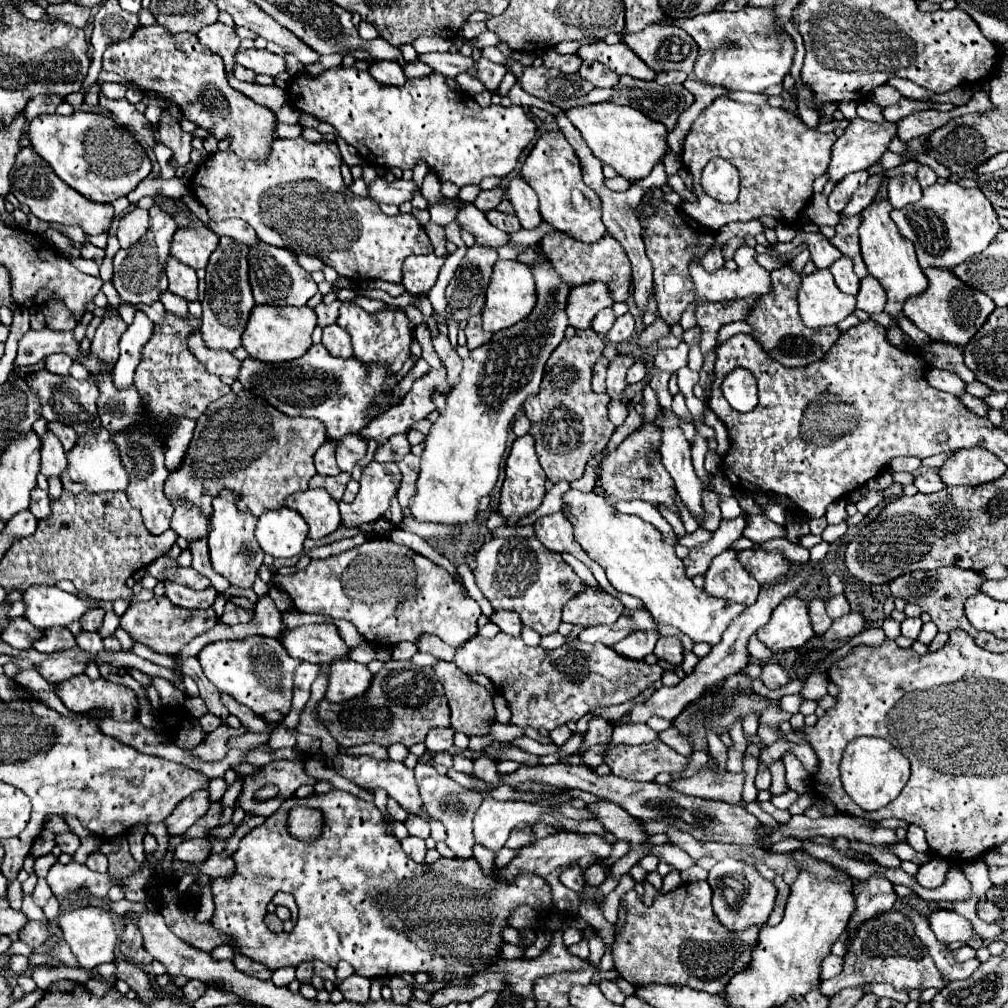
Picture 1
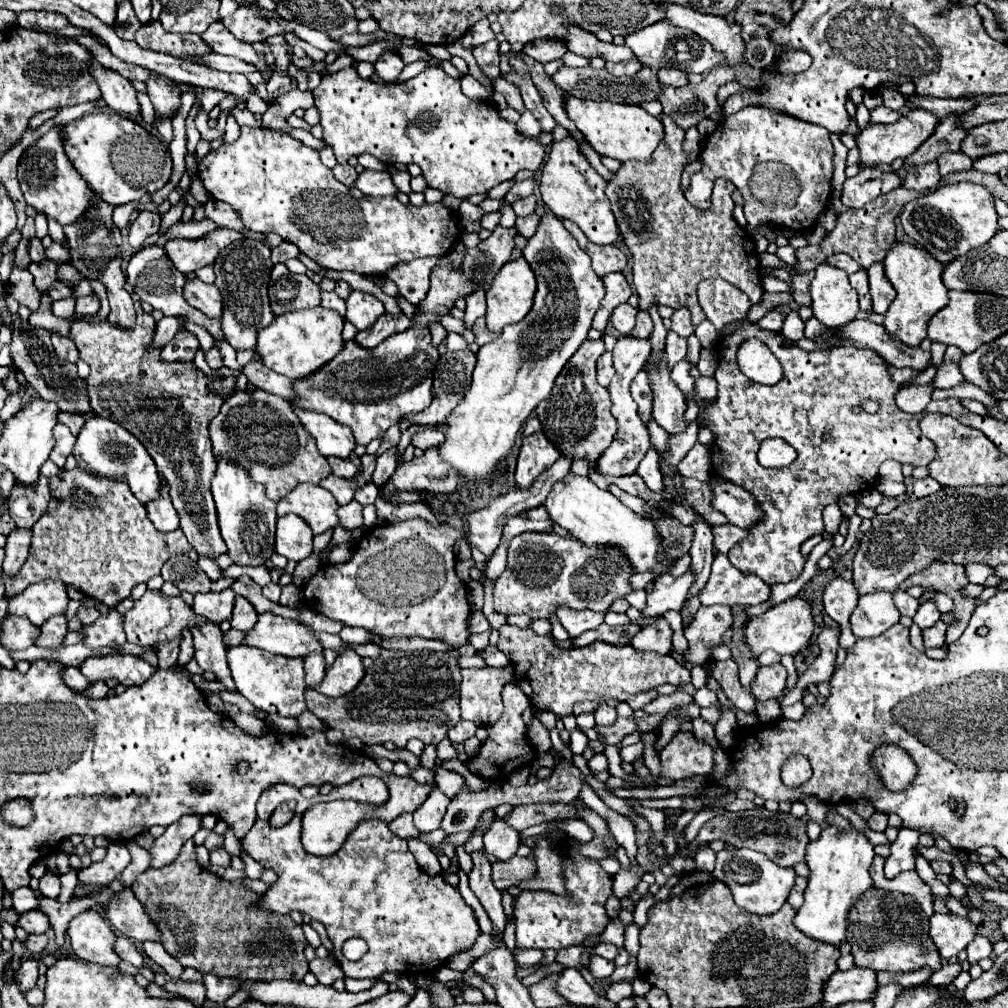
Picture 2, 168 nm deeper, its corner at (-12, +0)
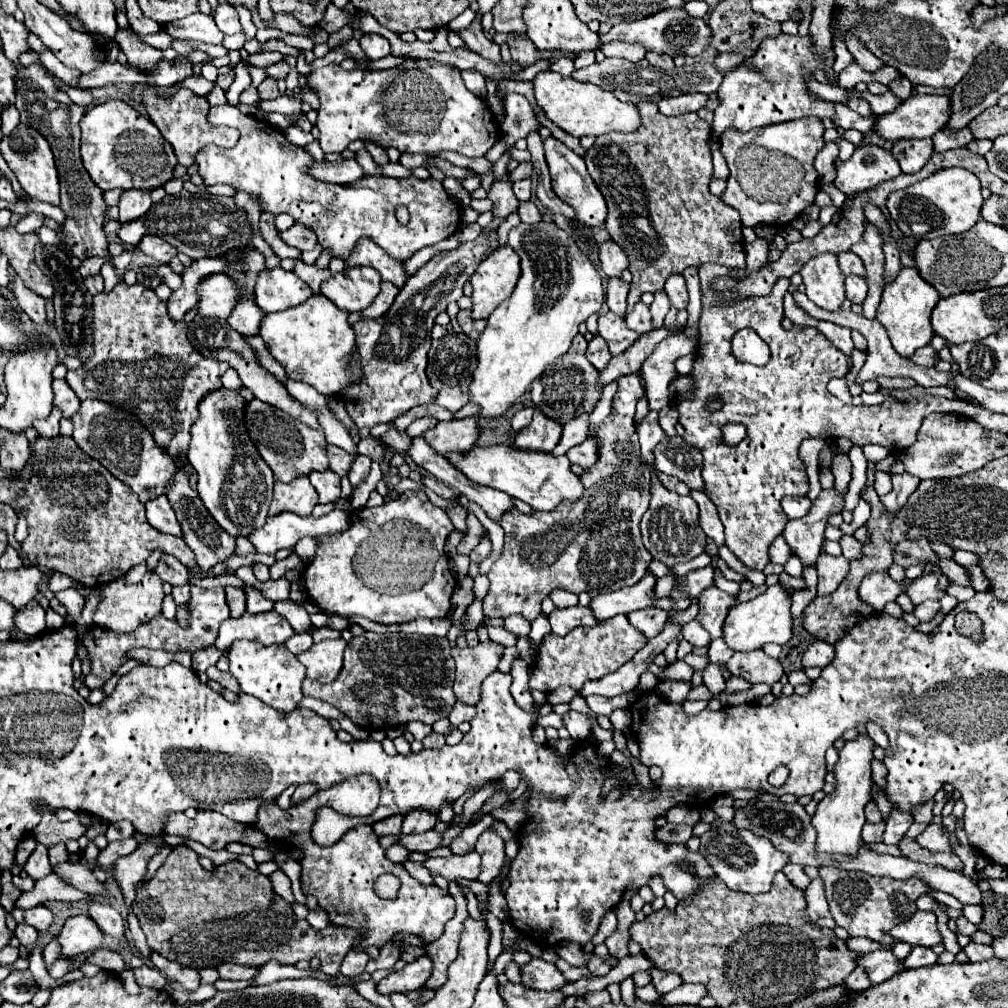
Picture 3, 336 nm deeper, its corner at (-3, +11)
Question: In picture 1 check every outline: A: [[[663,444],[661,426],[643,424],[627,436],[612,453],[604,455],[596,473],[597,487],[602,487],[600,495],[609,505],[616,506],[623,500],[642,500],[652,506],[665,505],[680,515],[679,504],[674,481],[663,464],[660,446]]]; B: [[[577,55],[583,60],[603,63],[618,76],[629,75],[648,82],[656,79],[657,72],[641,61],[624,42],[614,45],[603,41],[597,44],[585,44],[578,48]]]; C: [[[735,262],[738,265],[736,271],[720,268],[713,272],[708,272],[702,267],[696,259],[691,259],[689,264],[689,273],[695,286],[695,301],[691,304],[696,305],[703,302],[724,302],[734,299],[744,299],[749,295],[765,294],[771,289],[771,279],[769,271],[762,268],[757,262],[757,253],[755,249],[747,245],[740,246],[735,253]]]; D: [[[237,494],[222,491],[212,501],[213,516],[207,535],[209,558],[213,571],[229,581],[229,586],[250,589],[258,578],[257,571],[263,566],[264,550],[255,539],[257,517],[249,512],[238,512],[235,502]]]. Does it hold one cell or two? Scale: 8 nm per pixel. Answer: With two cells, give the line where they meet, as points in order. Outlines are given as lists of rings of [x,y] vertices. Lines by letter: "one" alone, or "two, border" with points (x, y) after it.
A: one
B: one
C: one
D: one

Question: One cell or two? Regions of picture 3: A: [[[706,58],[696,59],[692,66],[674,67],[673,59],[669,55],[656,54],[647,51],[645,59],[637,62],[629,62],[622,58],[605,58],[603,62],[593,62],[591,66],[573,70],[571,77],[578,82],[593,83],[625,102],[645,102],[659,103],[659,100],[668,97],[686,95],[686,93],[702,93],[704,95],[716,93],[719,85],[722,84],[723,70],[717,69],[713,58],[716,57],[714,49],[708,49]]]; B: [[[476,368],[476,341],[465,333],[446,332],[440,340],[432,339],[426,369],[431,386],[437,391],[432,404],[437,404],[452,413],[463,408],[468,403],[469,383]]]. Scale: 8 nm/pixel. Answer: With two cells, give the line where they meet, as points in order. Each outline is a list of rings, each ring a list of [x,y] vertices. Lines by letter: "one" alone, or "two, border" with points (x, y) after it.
A: two, border (645, 59), (652, 67), (663, 70), (673, 67)
B: one

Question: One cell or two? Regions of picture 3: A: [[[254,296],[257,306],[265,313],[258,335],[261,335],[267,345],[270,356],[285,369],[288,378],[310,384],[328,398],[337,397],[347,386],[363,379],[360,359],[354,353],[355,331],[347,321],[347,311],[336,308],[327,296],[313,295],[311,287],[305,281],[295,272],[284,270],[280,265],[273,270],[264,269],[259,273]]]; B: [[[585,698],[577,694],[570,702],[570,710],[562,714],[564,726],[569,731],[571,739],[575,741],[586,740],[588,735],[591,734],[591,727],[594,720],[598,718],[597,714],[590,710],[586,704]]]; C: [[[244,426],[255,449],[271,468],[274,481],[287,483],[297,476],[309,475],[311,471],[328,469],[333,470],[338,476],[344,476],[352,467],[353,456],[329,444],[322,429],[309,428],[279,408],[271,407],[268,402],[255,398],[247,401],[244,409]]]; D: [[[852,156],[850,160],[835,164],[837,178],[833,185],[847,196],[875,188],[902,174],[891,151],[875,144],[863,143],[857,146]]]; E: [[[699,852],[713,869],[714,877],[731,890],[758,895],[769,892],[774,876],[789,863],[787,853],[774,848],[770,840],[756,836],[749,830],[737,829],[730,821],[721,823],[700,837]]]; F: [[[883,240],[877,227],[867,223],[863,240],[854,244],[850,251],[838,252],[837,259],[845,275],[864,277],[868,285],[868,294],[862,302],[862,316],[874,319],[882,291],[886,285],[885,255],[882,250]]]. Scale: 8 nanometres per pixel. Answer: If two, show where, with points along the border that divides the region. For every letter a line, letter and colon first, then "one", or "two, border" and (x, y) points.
A: two, border (314, 295), (311, 295), (297, 305), (265, 313)
B: two, border (570, 710), (574, 709), (581, 713), (586, 713), (593, 720)
C: two, border (328, 443), (325, 446), (325, 452), (329, 468)
D: one
E: one
F: two, border (850, 251), (862, 262), (864, 277)

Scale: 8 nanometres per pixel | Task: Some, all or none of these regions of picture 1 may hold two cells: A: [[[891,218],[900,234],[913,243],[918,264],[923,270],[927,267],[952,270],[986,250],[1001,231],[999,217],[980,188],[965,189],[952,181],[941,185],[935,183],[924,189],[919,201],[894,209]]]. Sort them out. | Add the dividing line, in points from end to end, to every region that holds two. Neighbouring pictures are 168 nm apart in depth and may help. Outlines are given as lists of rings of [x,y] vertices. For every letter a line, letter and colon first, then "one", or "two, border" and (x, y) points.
A: one

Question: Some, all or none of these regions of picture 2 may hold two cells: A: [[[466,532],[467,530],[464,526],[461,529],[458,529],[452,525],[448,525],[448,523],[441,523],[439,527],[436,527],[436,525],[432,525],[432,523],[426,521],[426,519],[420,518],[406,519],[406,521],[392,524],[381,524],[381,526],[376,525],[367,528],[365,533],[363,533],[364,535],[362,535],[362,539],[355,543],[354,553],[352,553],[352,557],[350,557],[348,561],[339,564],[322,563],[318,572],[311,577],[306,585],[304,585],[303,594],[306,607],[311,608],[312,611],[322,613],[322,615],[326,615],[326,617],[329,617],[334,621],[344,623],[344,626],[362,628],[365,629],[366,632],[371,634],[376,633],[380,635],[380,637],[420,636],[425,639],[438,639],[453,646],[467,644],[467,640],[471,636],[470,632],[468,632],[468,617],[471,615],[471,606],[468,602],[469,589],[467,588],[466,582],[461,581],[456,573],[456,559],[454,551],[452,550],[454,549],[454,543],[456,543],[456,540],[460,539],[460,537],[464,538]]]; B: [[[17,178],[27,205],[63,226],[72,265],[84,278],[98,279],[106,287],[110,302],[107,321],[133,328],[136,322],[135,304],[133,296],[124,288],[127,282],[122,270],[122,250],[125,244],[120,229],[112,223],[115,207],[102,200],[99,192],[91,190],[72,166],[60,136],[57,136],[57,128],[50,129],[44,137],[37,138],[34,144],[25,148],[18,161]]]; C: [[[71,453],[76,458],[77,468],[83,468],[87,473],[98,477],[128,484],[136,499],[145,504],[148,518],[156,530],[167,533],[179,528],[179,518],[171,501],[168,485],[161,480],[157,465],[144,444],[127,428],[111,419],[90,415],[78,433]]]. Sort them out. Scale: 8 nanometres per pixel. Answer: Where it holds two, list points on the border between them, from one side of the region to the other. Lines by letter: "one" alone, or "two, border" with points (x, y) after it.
A: one
B: two, border (92, 190), (92, 201), (84, 212), (72, 222), (63, 226)
C: two, border (162, 481), (159, 496), (145, 504)

